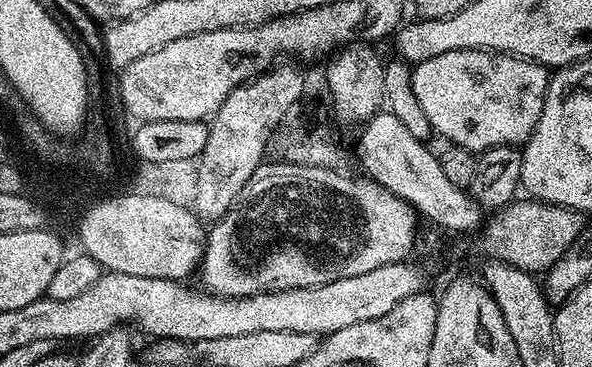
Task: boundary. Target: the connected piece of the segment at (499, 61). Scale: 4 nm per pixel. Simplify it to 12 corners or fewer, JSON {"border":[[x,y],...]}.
{"border":[[454,49],[411,73],[411,93],[452,145],[526,142],[548,66]]}

